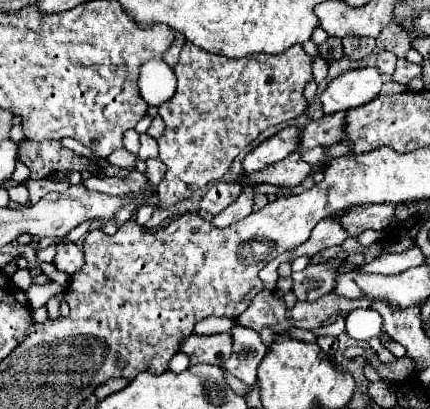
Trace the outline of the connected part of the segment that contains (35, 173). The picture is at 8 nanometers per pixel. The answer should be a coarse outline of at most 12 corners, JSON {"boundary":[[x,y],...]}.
{"boundary":[[20,142],[30,178],[84,172],[84,156],[60,142]]}

